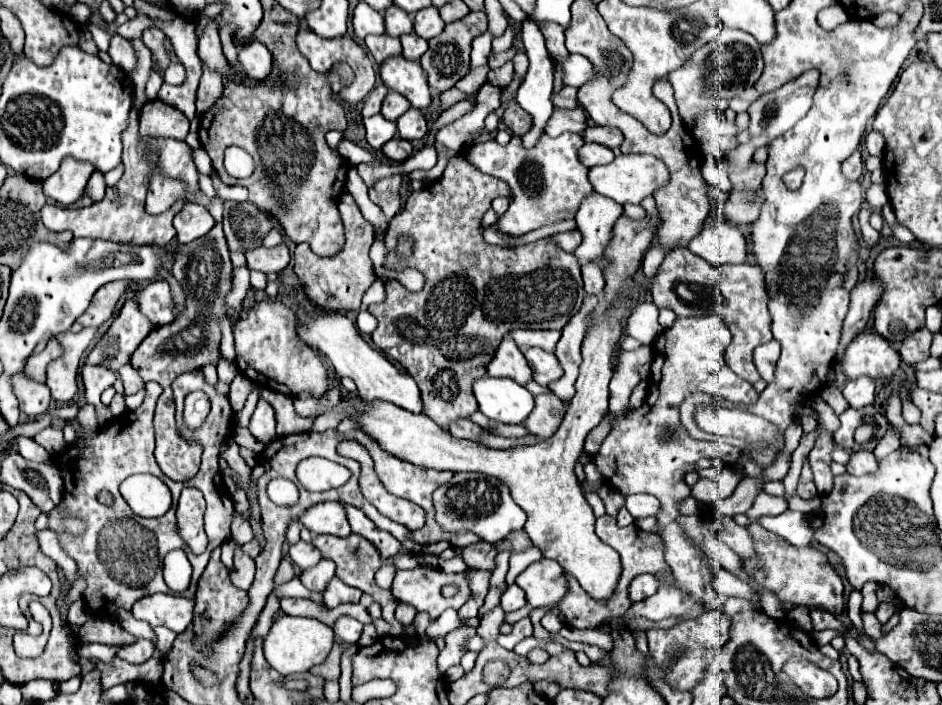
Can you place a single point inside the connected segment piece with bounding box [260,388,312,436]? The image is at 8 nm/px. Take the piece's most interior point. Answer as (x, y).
(287, 421)

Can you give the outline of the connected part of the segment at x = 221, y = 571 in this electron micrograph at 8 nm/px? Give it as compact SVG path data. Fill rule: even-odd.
M217 547L216 550L212 551L210 562L198 580L196 608L194 608L194 620L192 620L192 630L194 630L194 634L198 634L198 642L196 642L198 650L206 650L206 640L210 642L210 638L218 638L220 630L224 630L224 626L228 626L230 620L238 618L242 594L246 598L246 592L242 592L240 588L236 588L230 582L230 570L222 564L220 557L221 550L220 547Z

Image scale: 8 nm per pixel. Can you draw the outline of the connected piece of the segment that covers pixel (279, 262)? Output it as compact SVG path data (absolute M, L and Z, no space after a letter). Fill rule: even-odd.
M278 244L274 248L258 246L256 250L246 252L246 260L248 260L250 270L258 270L264 274L270 274L270 272L278 274L288 266L290 254L288 254L286 244Z

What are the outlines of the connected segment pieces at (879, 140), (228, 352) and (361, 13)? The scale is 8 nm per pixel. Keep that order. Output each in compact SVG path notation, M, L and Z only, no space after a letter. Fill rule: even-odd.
M870 130L866 134L866 148L868 148L870 156L882 158L884 156L884 146L886 146L886 140L884 140L882 134L878 134L878 130Z
M224 318L222 320L222 344L220 344L220 352L228 362L236 362L236 352L234 352L234 336L232 336L232 326L230 320Z
M360 2L352 14L352 26L354 26L354 34L358 38L364 38L366 34L382 34L384 16L380 12L376 12L374 8L370 8L366 2Z

